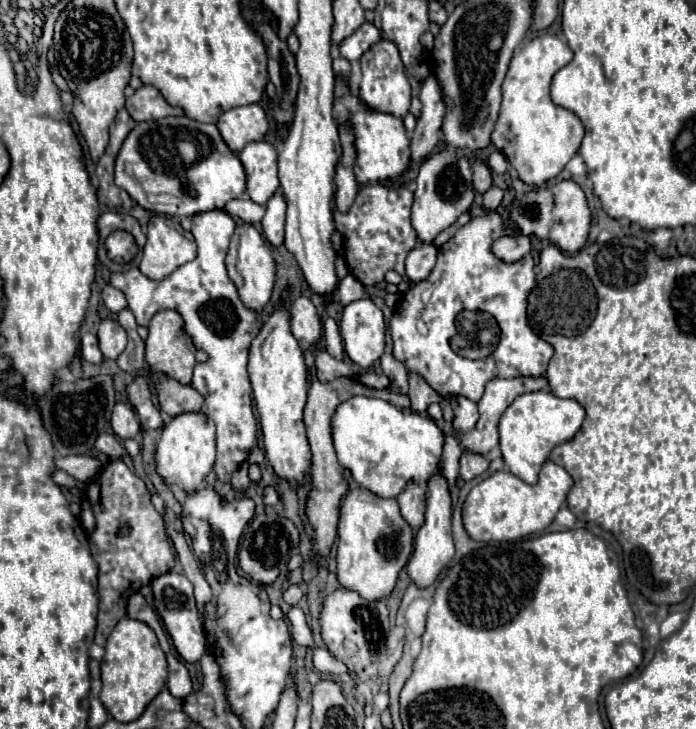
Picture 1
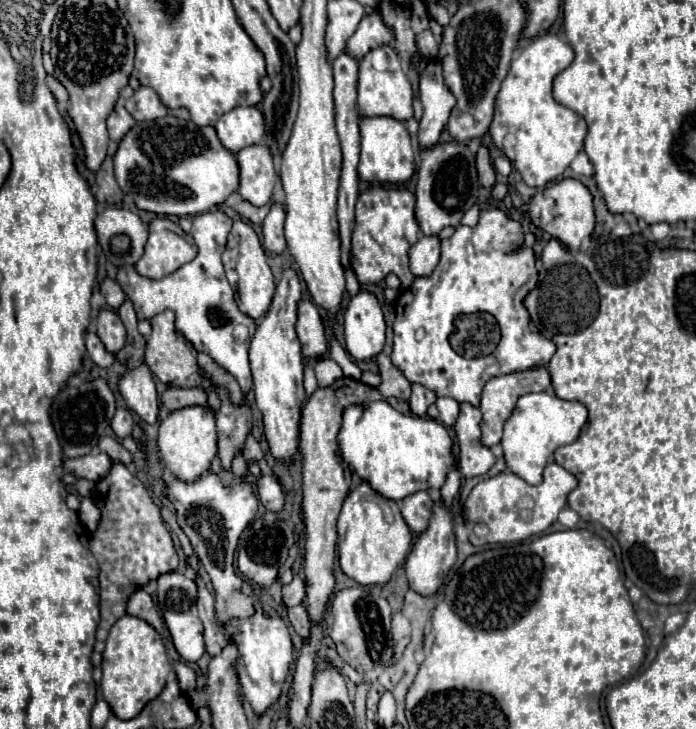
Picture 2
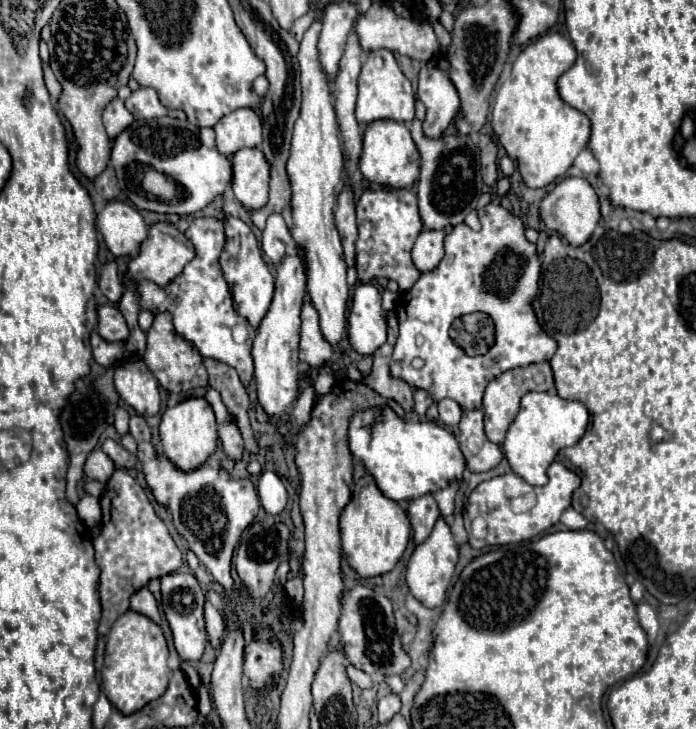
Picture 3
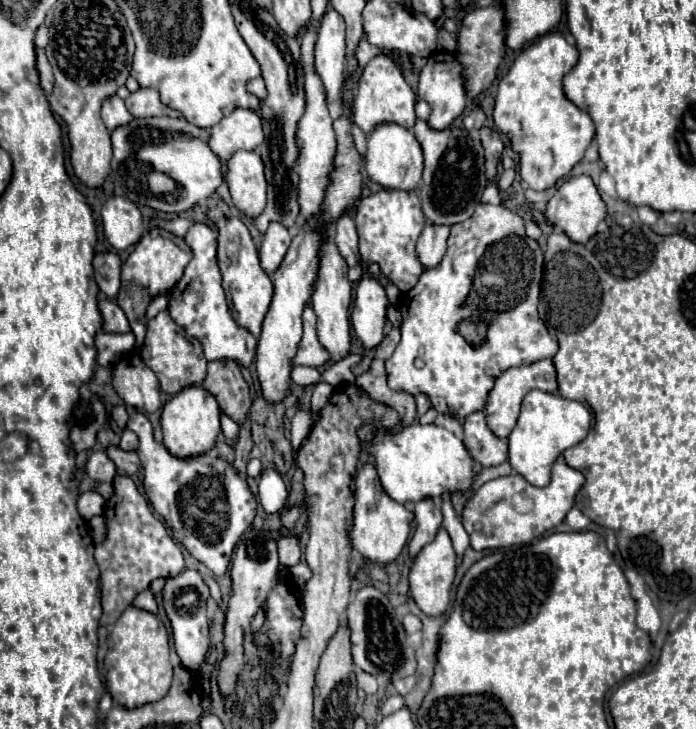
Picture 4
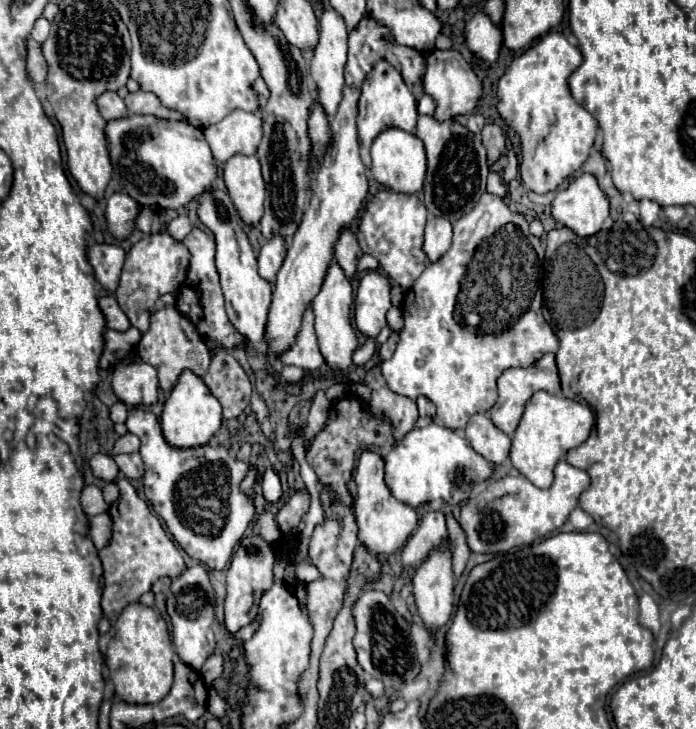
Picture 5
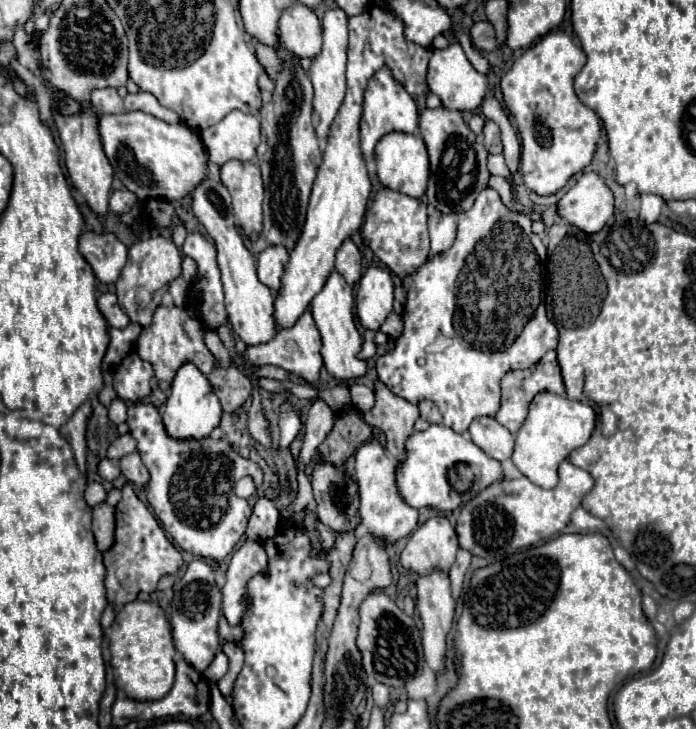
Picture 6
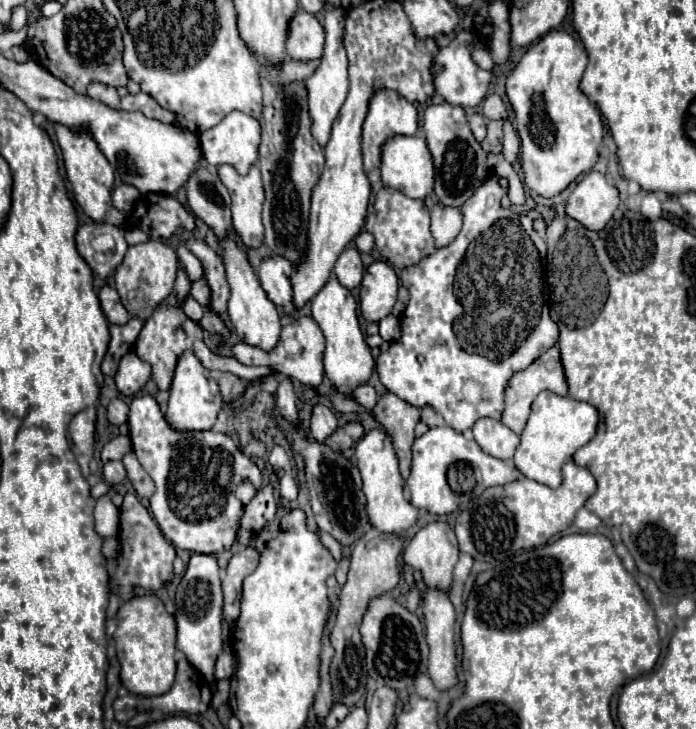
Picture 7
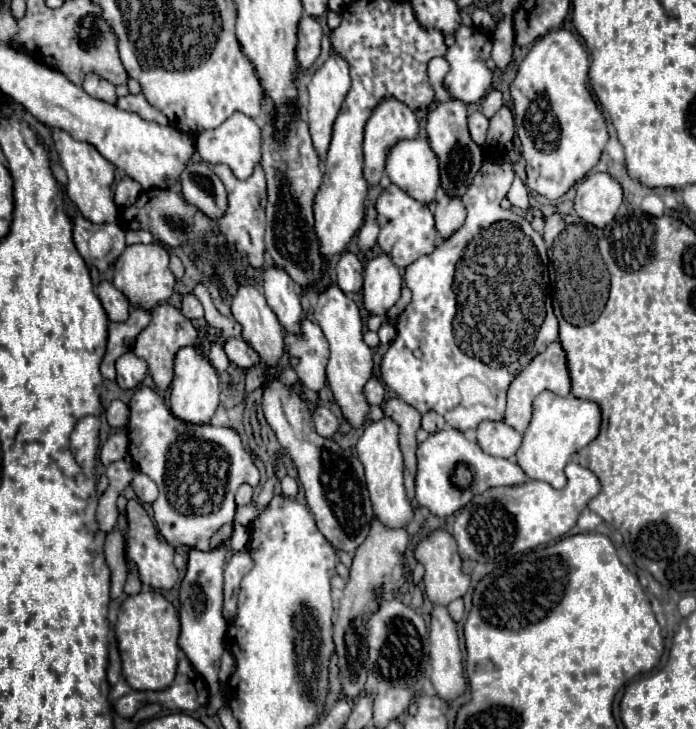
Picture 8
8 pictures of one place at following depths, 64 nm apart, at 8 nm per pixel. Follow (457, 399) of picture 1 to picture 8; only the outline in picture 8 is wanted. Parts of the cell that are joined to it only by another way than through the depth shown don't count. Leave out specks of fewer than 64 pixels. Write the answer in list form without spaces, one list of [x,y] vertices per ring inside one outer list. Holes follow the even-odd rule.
[[[484,420],[476,428],[476,440],[480,448],[490,456],[512,458],[522,442],[522,436],[504,422]]]

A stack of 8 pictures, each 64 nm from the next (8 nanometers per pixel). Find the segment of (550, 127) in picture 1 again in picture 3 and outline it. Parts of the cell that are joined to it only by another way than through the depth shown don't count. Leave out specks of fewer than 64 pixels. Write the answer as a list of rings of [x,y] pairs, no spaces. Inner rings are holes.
[[[544,34],[538,40],[530,42],[518,54],[518,58],[512,64],[510,76],[498,88],[496,104],[492,110],[492,130],[500,146],[504,146],[506,154],[518,162],[522,180],[530,188],[544,188],[550,182],[554,182],[558,176],[564,176],[566,170],[572,166],[574,158],[588,146],[588,138],[590,138],[588,116],[562,102],[556,88],[558,78],[574,64],[574,60],[576,60],[576,50],[566,38],[562,38],[560,34]]]

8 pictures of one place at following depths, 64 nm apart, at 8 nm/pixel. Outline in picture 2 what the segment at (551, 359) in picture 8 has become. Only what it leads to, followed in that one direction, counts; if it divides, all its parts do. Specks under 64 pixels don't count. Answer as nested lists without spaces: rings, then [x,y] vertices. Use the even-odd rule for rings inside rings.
[[[536,368],[536,370],[524,370],[524,372],[512,372],[512,374],[504,374],[504,376],[496,376],[492,378],[486,386],[484,386],[484,394],[482,394],[482,402],[480,402],[480,410],[482,410],[482,436],[480,442],[488,448],[492,448],[494,444],[500,442],[502,438],[502,426],[506,422],[506,418],[510,416],[512,408],[516,406],[516,400],[522,394],[530,394],[530,392],[542,392],[542,390],[550,390],[552,382],[550,376],[546,372],[546,368]]]

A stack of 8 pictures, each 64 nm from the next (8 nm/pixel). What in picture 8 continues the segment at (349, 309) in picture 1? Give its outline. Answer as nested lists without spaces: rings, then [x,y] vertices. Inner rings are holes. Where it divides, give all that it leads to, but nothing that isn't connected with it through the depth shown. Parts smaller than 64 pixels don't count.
[[[380,254],[378,258],[370,260],[364,270],[364,308],[370,314],[384,316],[400,298],[402,276],[398,268],[392,264],[388,254]]]

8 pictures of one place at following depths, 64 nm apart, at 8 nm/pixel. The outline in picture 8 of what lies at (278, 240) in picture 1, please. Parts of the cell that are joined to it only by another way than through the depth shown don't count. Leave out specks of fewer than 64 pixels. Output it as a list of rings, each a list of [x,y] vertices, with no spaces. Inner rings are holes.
[[[280,266],[264,268],[262,278],[264,278],[262,288],[264,288],[266,302],[276,312],[280,324],[288,332],[298,332],[300,320],[302,320],[300,288],[296,288],[296,284],[292,284],[292,278]]]

